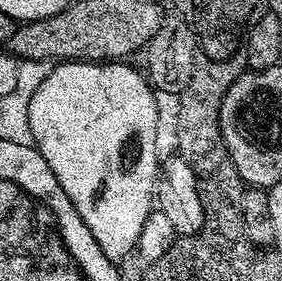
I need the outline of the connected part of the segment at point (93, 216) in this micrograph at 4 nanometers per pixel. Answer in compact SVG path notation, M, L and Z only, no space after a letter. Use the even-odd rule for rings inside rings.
M67 59L44 76L29 103L29 125L33 127L34 148L49 163L59 185L69 195L77 215L89 228L93 239L112 259L131 257L139 244L143 224L157 197L161 157L157 149L156 90L142 72L125 63L88 63Z

